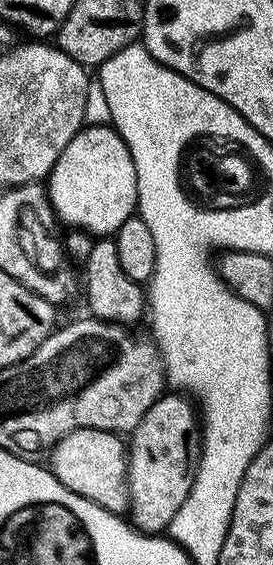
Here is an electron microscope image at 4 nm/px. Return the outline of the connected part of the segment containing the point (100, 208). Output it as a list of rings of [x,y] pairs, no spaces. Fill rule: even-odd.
[[[86,126],[63,149],[47,180],[54,216],[93,237],[112,236],[137,211],[135,161],[112,126]]]

